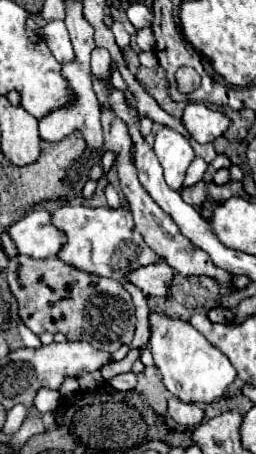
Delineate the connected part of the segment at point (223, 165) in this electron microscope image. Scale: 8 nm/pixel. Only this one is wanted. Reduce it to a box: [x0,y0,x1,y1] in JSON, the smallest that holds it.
[204,155,232,183]

